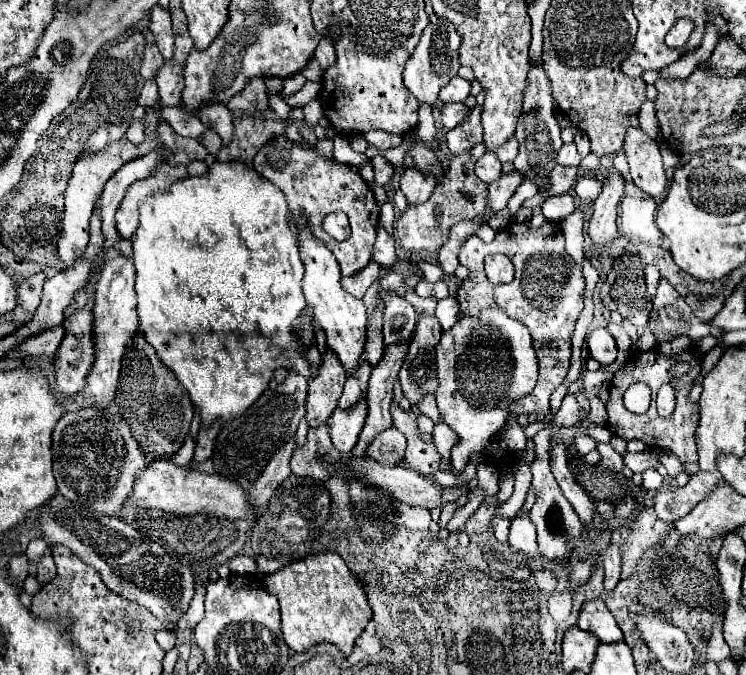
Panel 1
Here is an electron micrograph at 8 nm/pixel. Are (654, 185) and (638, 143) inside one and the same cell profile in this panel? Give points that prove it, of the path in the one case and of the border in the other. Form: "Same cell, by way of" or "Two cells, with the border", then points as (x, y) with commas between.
Same cell, by way of (631, 153)

